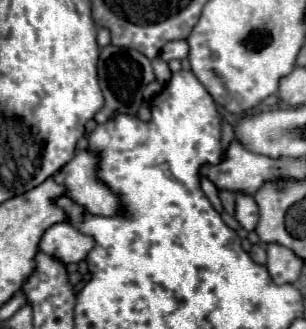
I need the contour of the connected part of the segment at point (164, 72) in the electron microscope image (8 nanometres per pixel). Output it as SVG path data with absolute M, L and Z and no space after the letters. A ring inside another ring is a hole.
M156 57L156 59L152 61L152 67L154 67L154 73L156 73L156 81L164 85L164 83L170 79L170 75L172 75L170 69L168 69L168 63L162 61L160 57Z

